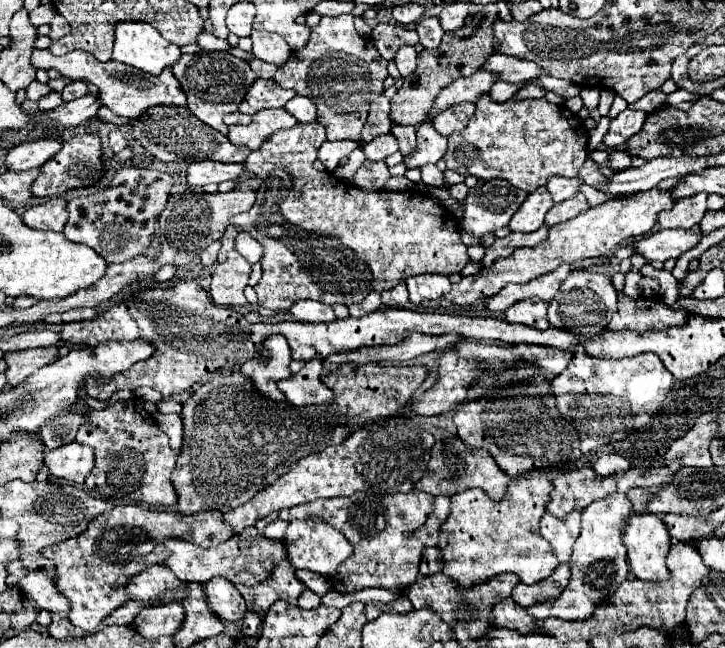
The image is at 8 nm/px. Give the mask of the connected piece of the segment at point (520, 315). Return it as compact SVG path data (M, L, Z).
M539 298L521 300L521 302L515 302L515 306L511 306L505 312L505 320L511 324L525 324L537 330L545 330L551 326L547 320L547 306L549 304Z

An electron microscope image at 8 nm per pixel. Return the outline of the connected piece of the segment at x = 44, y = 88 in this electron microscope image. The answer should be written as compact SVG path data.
M31 82L31 84L27 86L27 100L39 100L41 96L45 96L45 94L49 94L49 92L51 92L49 84L39 84L39 82Z

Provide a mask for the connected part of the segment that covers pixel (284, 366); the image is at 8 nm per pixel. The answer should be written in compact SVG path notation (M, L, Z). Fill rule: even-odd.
M271 336L257 348L255 356L241 366L241 374L253 378L253 386L257 386L257 390L261 390L269 400L287 402L283 392L277 388L277 382L293 376L289 364L291 354L287 340L283 336Z

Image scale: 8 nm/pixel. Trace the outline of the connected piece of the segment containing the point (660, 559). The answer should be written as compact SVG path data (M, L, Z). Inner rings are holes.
M649 512L631 514L627 520L627 528L623 532L623 544L627 548L627 562L629 562L629 568L635 574L635 578L653 580L653 582L661 582L661 580L669 578L669 568L665 564L665 558L671 548L671 536L659 516L649 514Z

